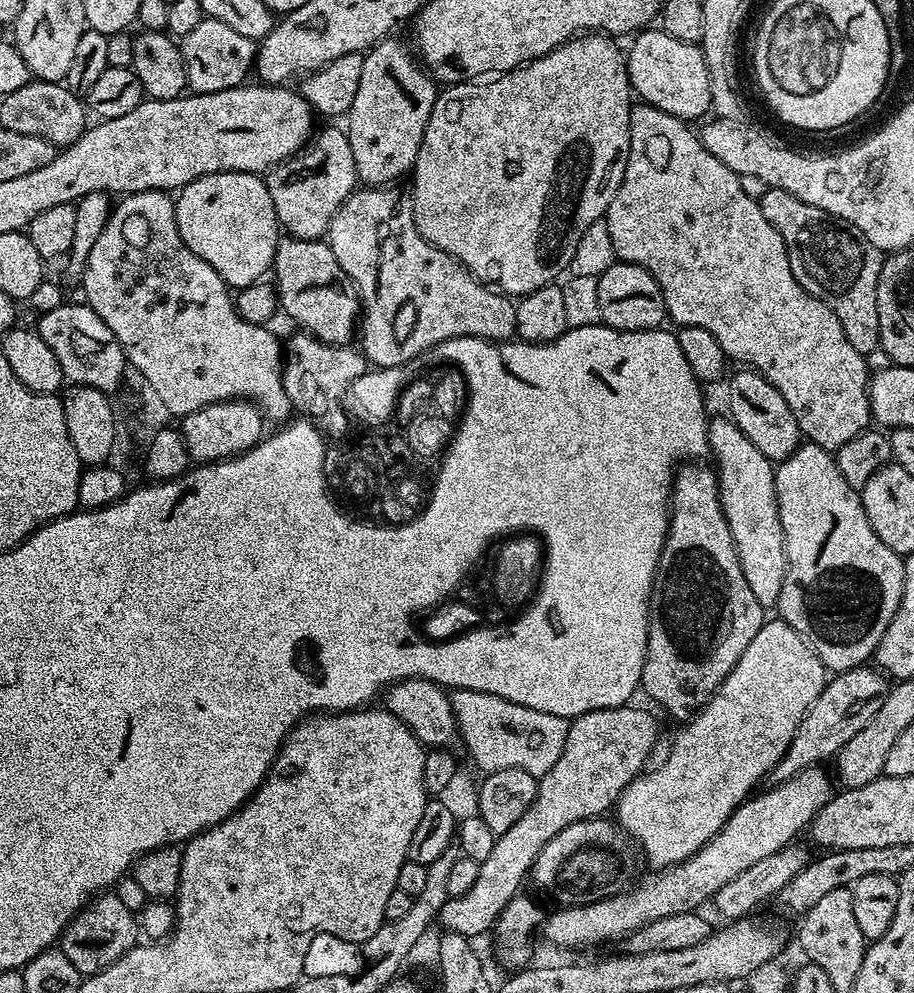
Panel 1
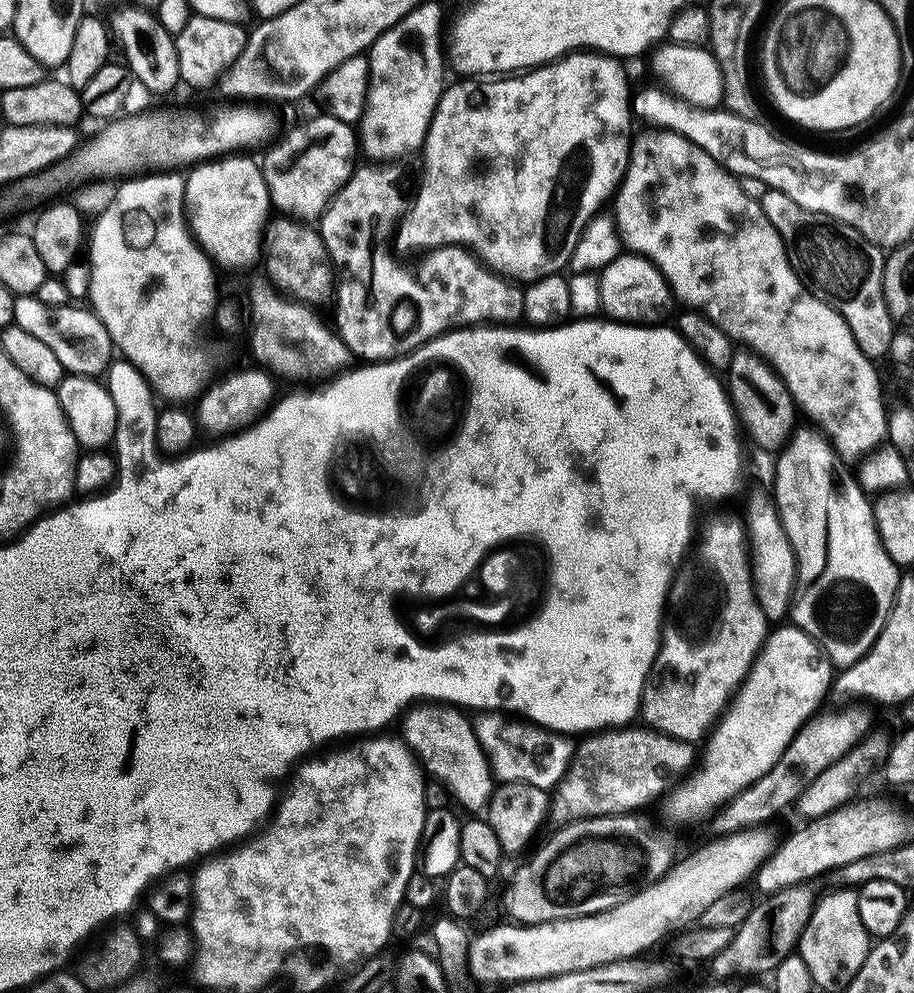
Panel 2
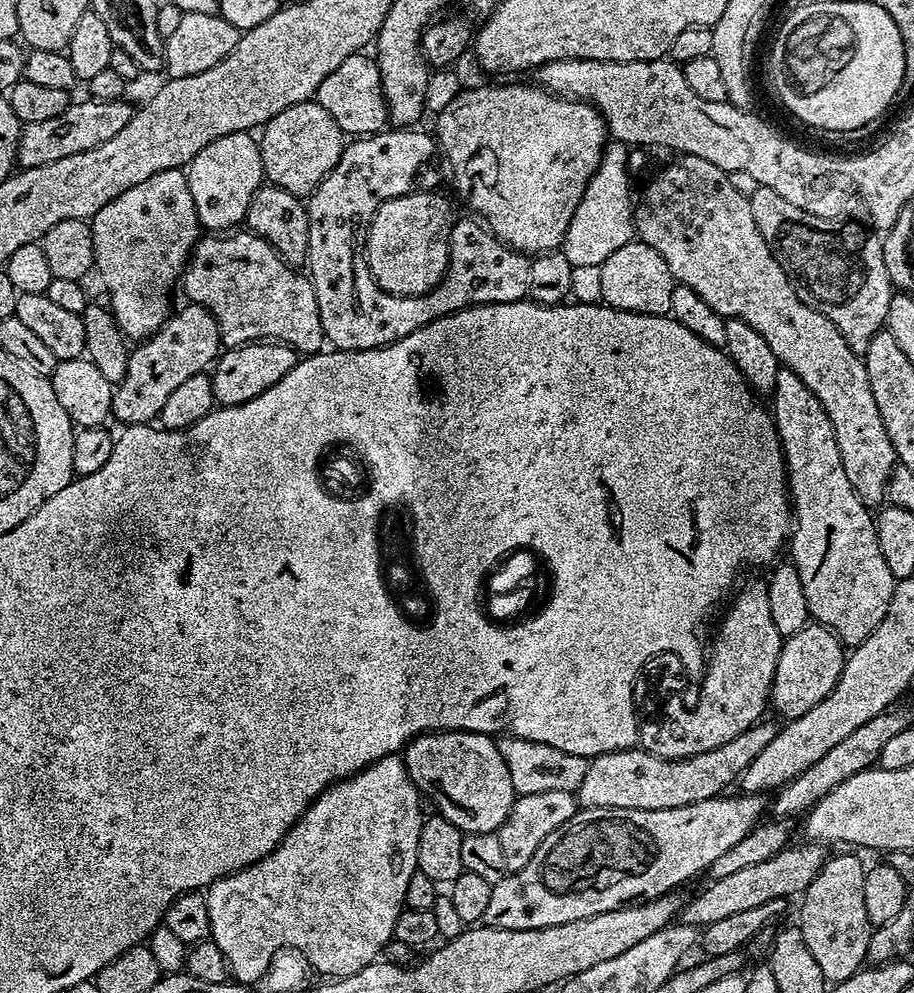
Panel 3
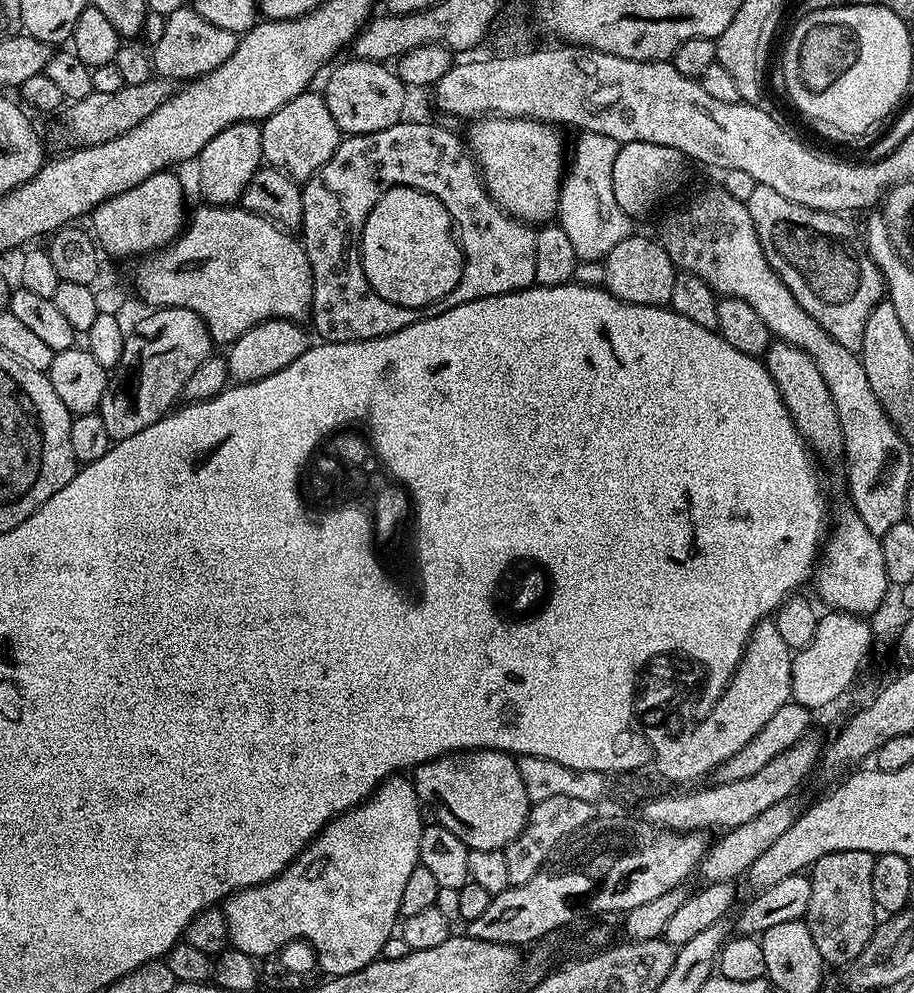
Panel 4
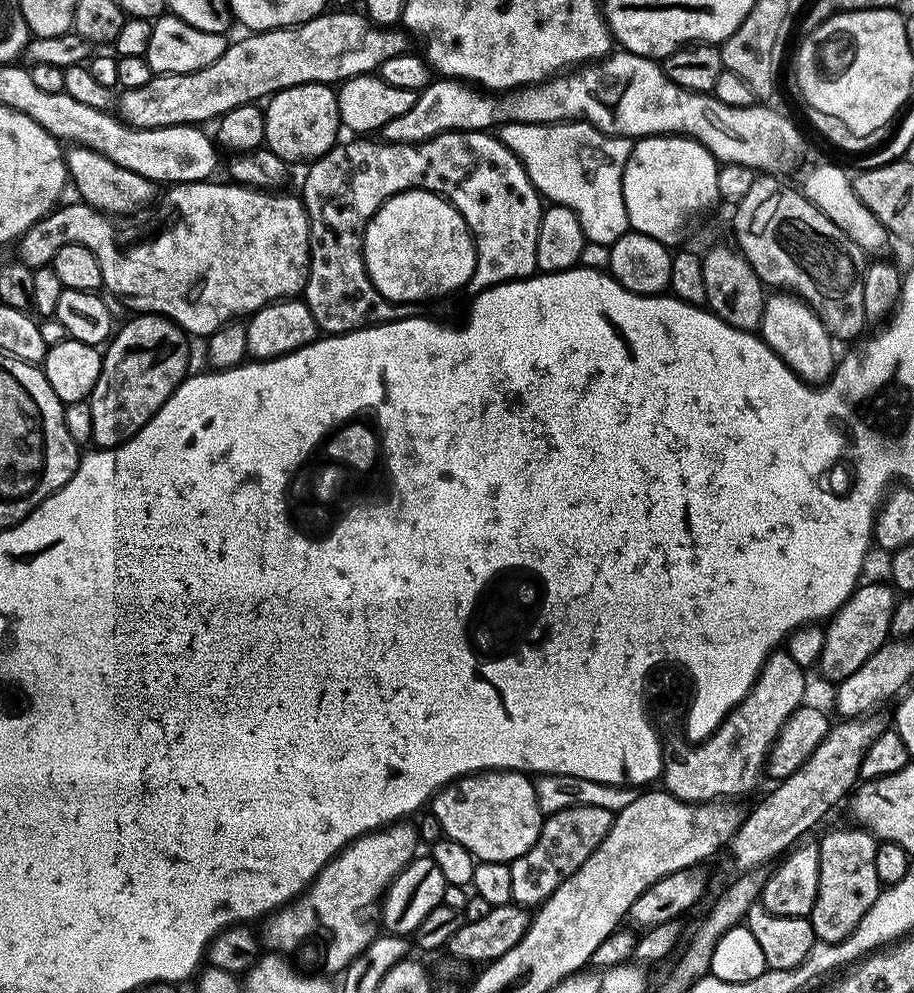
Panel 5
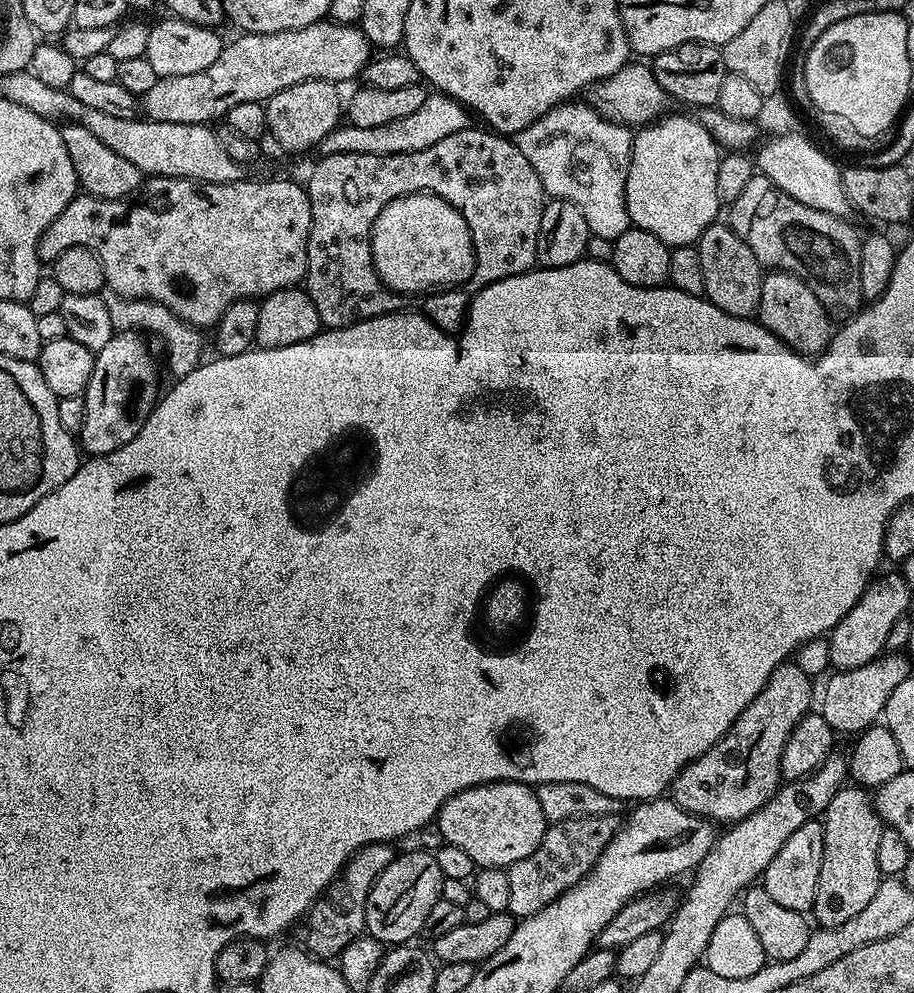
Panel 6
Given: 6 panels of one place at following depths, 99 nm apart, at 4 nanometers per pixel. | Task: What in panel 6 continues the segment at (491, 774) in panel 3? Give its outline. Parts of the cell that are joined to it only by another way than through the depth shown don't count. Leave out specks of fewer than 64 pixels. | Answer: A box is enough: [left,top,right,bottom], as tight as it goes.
[439,780,546,870]

